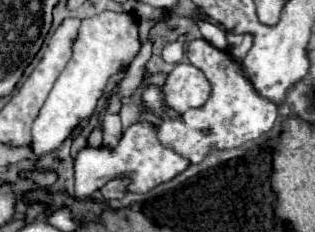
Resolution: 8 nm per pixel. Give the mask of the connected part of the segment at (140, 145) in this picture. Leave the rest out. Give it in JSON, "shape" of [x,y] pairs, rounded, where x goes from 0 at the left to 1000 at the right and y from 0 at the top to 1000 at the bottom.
{"shape":[[[444,522],[432,539],[413,539],[368,642],[343,642],[343,634],[273,634],[248,659],[248,677],[235,685],[235,823],[241,849],[286,849],[305,815],[324,815],[343,780],[356,772],[406,772],[413,797],[400,806],[400,823],[413,832],[463,832],[476,815],[489,815],[508,789],[527,789],[540,772],[552,772],[565,746],[578,746],[603,703],[571,677],[559,651],[546,651],[540,634],[521,634],[502,608],[495,582],[495,539],[483,539],[476,522]]]}

